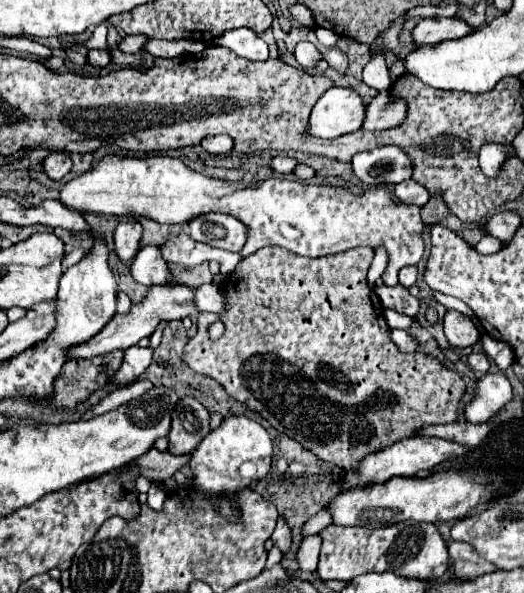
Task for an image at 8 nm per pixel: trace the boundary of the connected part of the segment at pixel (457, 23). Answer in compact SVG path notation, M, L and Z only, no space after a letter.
M433 17L419 21L419 25L413 29L413 39L417 45L435 45L439 41L465 37L471 31L473 27L459 17L451 17L451 19Z

